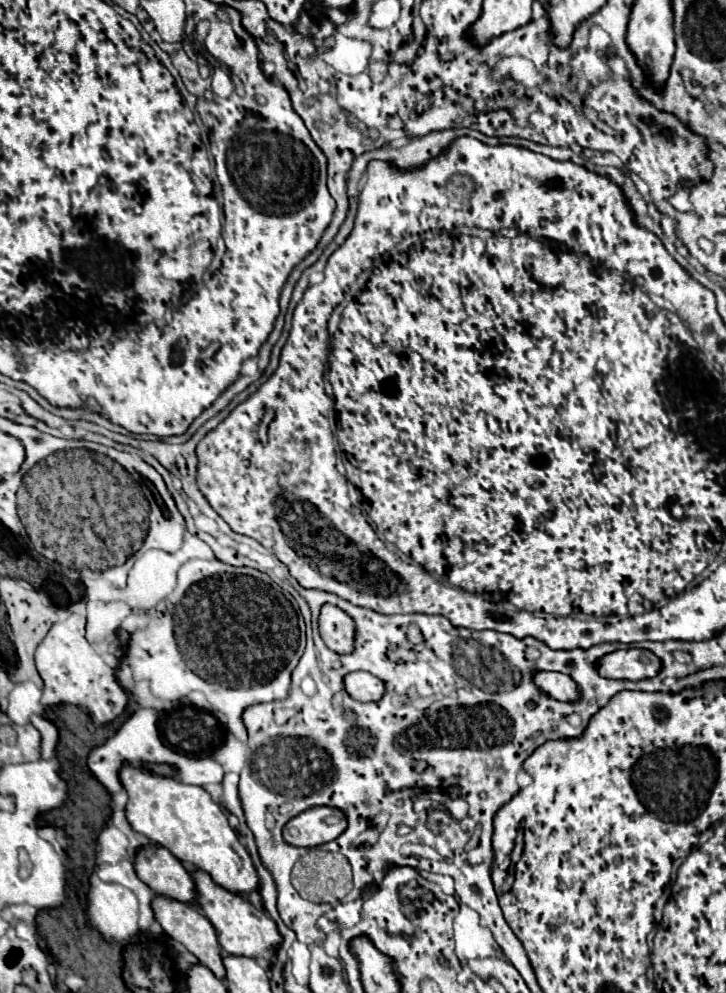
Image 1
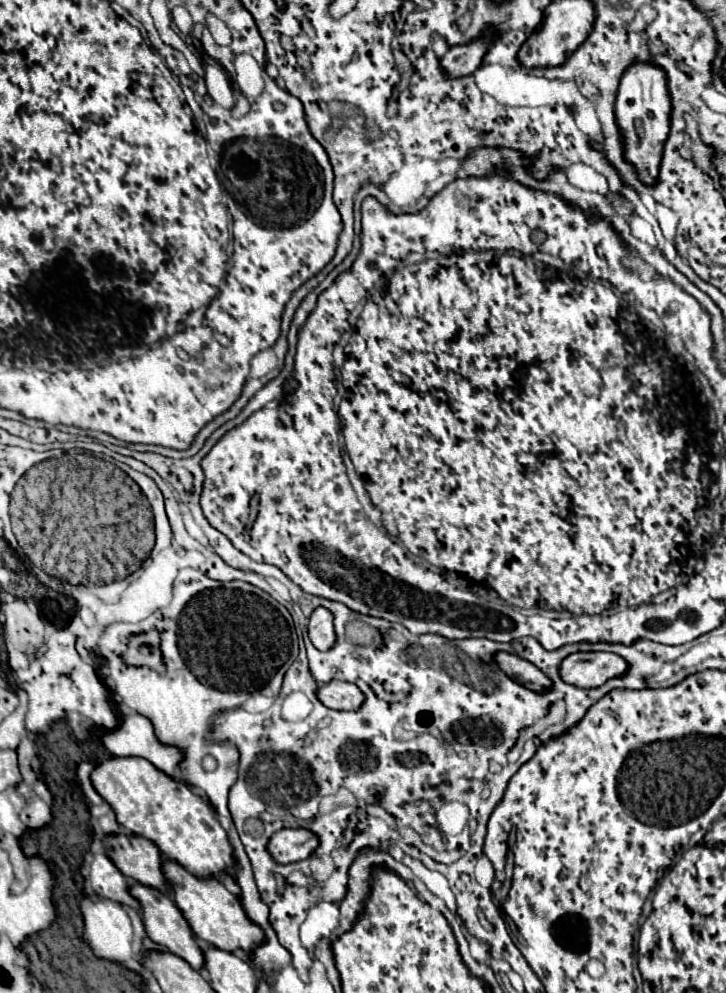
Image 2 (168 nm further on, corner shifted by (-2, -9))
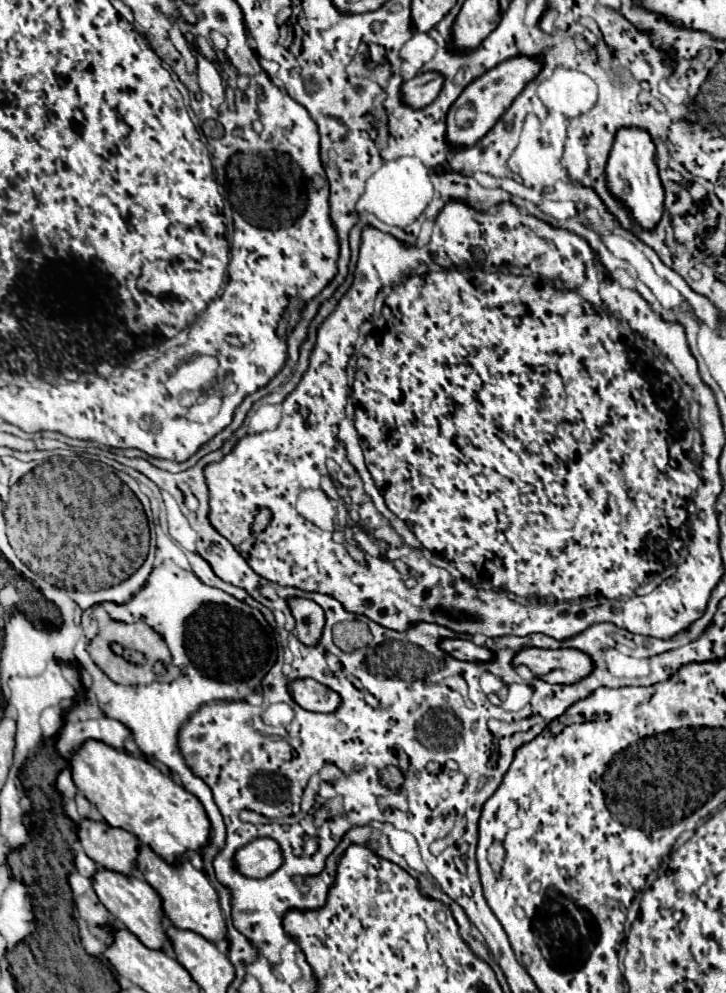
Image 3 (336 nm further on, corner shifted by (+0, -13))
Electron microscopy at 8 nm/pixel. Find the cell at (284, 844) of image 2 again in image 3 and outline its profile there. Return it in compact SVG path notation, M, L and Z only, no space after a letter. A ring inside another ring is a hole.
M262 837L242 847L236 853L236 863L240 873L258 879L274 873L284 863L284 855L280 851L280 845L274 839Z

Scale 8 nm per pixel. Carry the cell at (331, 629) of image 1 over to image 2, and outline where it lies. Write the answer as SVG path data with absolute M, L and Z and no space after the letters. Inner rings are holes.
M316 607L310 615L310 621L308 621L308 637L312 641L312 645L320 651L328 651L334 641L336 641L336 635L334 635L334 617L330 615L328 609L324 607Z

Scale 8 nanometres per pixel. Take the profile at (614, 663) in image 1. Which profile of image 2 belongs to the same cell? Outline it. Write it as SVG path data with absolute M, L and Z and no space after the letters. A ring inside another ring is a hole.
M578 651L560 663L560 677L564 683L576 685L580 689L600 687L606 679L618 677L626 671L626 663L614 653L602 651Z

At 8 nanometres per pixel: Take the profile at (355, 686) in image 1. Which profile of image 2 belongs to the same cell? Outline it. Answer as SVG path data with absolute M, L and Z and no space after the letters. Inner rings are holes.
M330 681L318 687L316 697L322 701L322 705L336 711L358 709L364 699L362 691L354 683L346 683L346 681Z

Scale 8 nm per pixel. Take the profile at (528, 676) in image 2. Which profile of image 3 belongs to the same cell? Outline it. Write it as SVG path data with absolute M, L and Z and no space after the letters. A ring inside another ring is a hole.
M446 639L440 645L448 655L462 659L462 661L472 661L472 663L480 663L480 661L492 661L494 655L492 651L488 651L486 647L478 647L472 641L464 641L464 639Z

